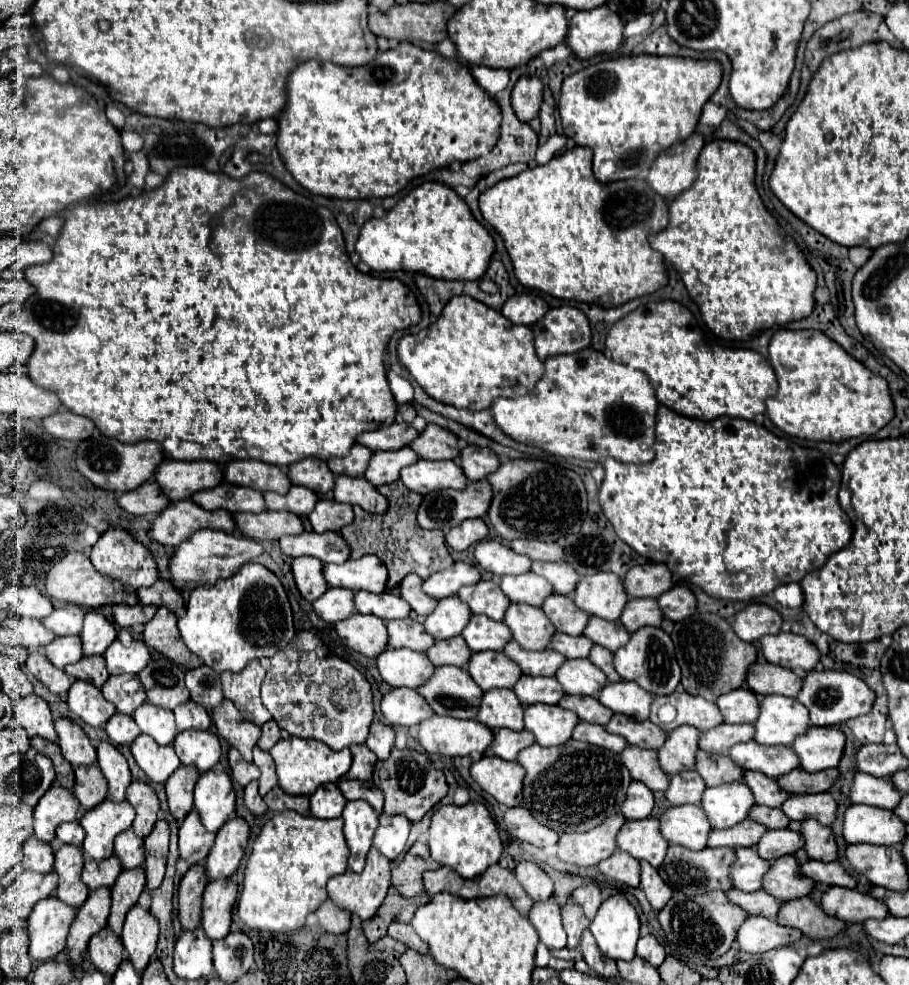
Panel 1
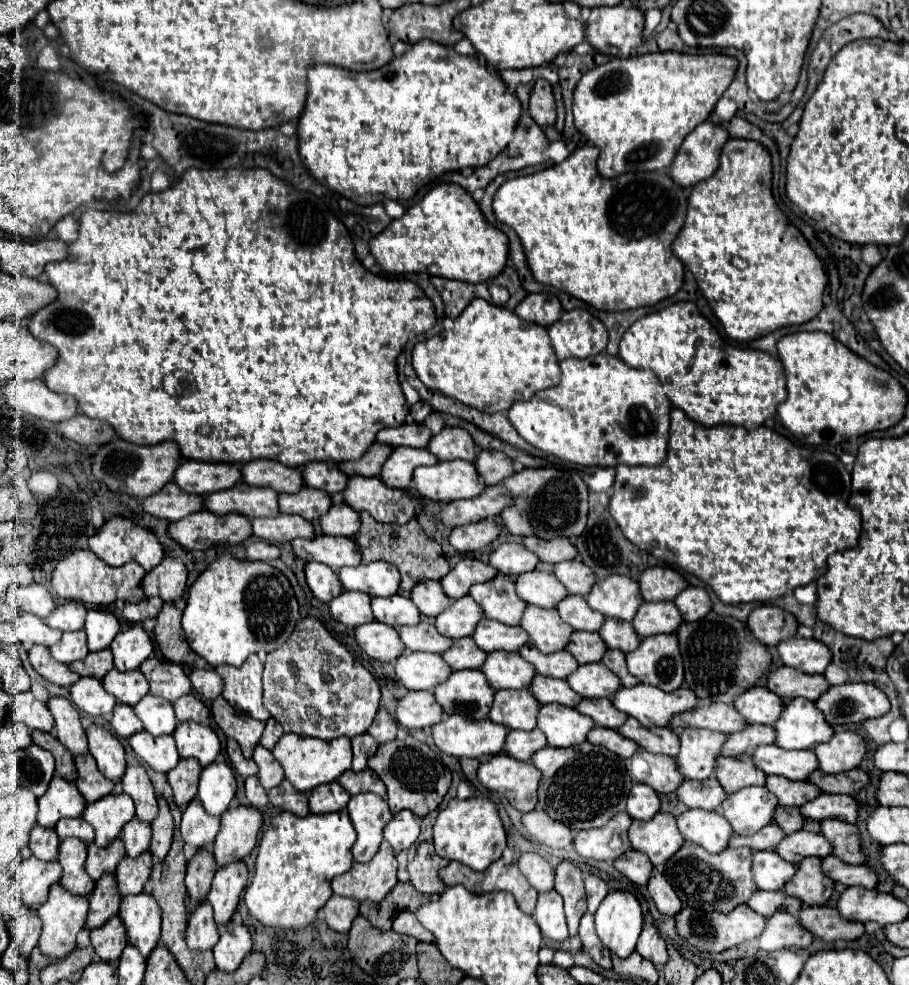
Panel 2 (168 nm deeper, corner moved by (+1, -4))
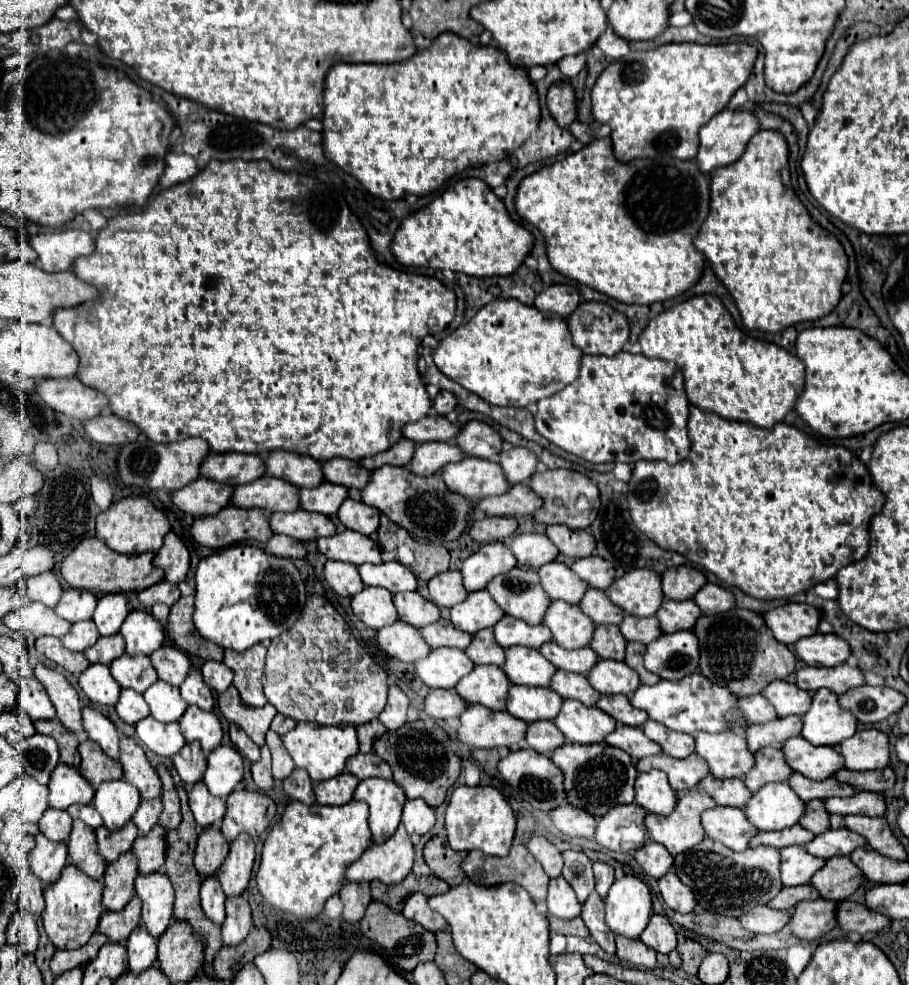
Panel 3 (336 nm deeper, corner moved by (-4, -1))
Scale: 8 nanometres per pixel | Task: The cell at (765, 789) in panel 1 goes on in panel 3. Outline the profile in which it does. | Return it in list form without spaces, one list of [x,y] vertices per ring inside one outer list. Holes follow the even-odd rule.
[[[791,773],[789,777],[789,787],[799,795],[801,801],[811,801],[811,799],[829,799],[829,797],[849,797],[853,793],[853,787],[843,785],[835,781],[833,777],[823,779],[823,781],[811,781],[799,773]]]

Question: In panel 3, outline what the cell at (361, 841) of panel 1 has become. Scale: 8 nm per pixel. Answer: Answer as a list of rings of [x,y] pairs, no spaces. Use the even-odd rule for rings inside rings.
[[[367,779],[357,785],[353,799],[367,803],[371,809],[371,845],[381,845],[383,841],[387,841],[401,821],[401,809],[405,803],[403,789],[399,789],[399,785],[395,785],[393,781]]]

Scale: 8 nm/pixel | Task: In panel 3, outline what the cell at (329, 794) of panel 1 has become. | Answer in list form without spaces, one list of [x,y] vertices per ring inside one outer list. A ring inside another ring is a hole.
[[[341,773],[339,777],[315,783],[315,797],[321,805],[345,805],[351,801],[357,783],[351,773]]]

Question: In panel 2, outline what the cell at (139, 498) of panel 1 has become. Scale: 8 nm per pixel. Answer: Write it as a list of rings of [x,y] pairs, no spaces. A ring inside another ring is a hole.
[[[170,482],[160,492],[146,498],[142,506],[148,514],[174,522],[202,510],[204,496],[190,496],[188,492],[182,492],[174,482]]]

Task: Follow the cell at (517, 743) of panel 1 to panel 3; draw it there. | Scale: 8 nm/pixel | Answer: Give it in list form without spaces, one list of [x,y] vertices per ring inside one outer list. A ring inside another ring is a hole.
[[[535,721],[527,725],[525,741],[537,753],[551,755],[559,745],[565,743],[565,737],[559,733],[559,729],[555,729],[553,721]]]

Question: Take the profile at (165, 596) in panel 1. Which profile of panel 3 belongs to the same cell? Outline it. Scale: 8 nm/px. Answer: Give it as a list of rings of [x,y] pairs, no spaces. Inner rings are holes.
[[[167,533],[163,547],[153,559],[153,565],[165,573],[167,583],[181,583],[187,579],[189,573],[189,551],[183,541],[175,533]]]

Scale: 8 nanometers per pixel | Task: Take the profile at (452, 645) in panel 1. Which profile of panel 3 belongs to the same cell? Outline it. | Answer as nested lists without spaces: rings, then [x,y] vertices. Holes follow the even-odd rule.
[[[481,629],[473,635],[471,645],[465,649],[465,655],[475,663],[475,665],[503,665],[505,661],[505,651],[497,645],[491,629]]]

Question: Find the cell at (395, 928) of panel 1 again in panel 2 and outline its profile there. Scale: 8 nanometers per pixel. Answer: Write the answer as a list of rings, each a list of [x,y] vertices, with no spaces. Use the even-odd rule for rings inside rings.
[[[400,912],[394,918],[392,928],[400,934],[408,934],[408,936],[416,936],[420,942],[434,942],[434,934],[428,932],[426,928],[422,928],[422,924],[418,924],[416,914],[412,912]]]

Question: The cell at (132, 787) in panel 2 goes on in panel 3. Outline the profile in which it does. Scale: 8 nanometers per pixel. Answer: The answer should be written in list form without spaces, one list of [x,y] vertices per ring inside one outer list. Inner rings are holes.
[[[123,737],[121,739],[121,765],[123,765],[123,779],[133,783],[141,799],[157,799],[161,797],[161,781],[157,771],[149,765],[143,749],[133,741]]]

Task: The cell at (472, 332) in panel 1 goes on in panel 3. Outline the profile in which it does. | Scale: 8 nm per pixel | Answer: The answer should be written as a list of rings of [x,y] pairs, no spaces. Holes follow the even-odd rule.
[[[495,299],[481,307],[469,323],[447,335],[433,351],[433,361],[443,375],[457,381],[467,391],[479,395],[491,405],[527,407],[543,397],[565,389],[565,385],[575,381],[575,377],[579,375],[581,355],[583,353],[579,353],[579,349],[575,349],[575,345],[571,343],[571,333],[567,331],[567,323],[563,317],[541,313],[517,299]]]

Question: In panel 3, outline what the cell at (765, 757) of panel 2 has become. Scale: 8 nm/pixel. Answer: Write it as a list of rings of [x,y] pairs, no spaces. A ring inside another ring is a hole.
[[[793,737],[783,745],[783,755],[787,765],[813,781],[823,781],[843,767],[835,747],[815,747],[803,737]]]

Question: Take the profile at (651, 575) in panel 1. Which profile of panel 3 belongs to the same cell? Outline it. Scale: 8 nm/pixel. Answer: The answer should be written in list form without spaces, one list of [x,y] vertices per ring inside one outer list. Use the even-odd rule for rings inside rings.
[[[679,565],[671,567],[661,575],[661,587],[665,599],[691,599],[707,583],[705,575],[695,567]]]

